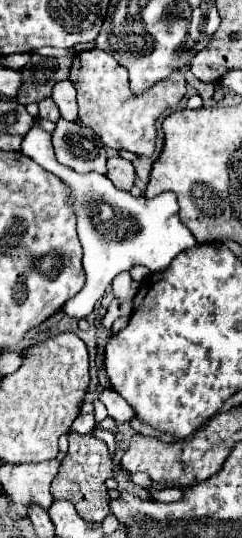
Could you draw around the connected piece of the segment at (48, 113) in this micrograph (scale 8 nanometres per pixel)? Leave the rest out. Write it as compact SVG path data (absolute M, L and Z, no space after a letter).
M43 99L37 103L39 105L39 117L41 119L49 119L49 121L57 121L61 115L59 115L59 107L55 105L53 99Z

